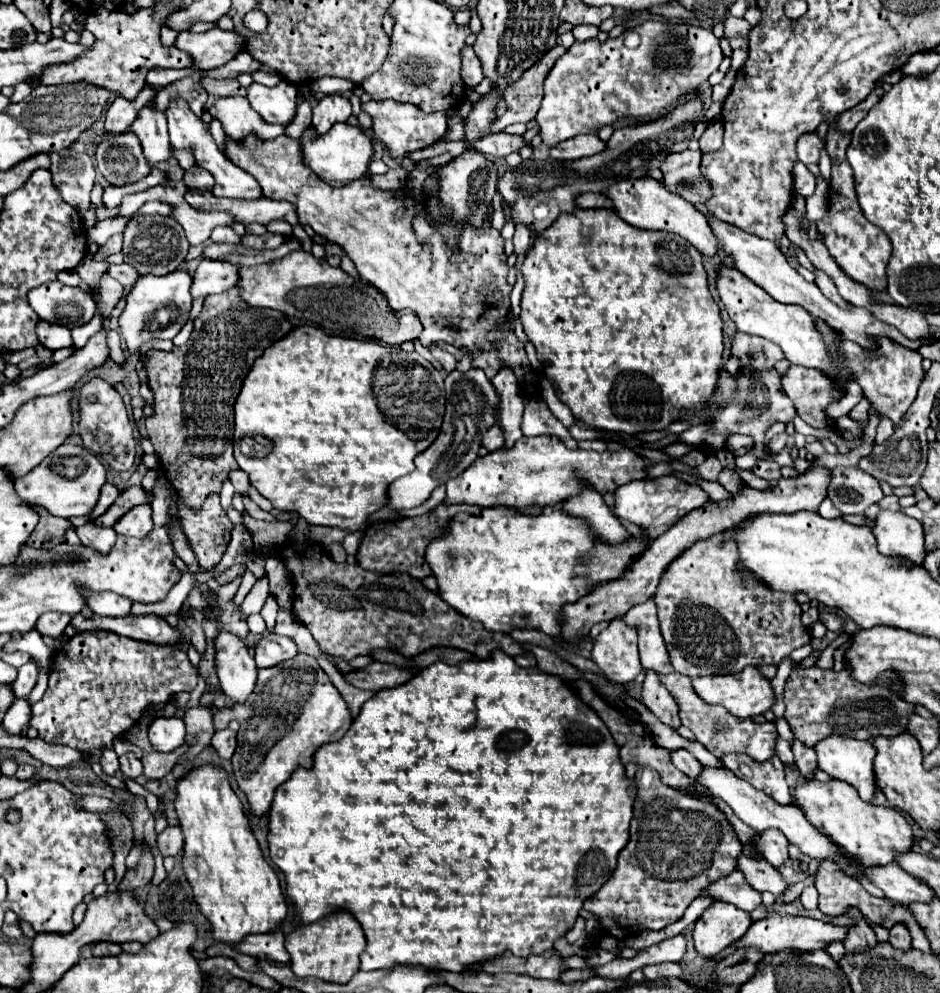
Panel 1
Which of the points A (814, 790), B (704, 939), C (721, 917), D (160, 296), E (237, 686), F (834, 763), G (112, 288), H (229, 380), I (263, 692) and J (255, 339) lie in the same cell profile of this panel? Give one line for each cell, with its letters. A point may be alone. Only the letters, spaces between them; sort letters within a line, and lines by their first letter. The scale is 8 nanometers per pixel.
A
B C
D
E
F
G
H J
I

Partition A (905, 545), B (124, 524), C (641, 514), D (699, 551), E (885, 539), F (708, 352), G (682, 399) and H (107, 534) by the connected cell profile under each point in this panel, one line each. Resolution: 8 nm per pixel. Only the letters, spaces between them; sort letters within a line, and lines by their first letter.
A E
B
C
D
F G
H

